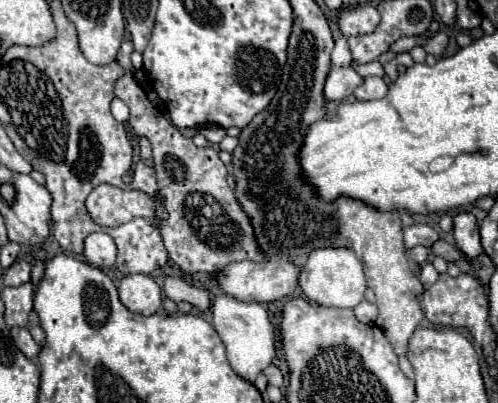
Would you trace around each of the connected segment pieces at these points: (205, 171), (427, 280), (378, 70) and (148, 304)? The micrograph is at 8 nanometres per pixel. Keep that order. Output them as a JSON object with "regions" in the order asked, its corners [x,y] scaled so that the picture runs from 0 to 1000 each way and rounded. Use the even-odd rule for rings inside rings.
{"regions":[[[[249,99],[237,124],[237,154],[249,169],[249,189],[229,208],[229,233],[261,268],[261,313],[277,337],[293,337],[305,357],[309,422],[317,447],[317,481],[325,486],[325,511],[333,541],[321,546],[321,586],[337,620],[337,635],[369,675],[434,675],[462,650],[506,645],[526,650],[538,635],[518,615],[510,596],[510,566],[502,566],[502,541],[486,526],[466,467],[454,452],[458,417],[438,392],[430,362],[398,367],[386,342],[357,328],[353,313],[317,283],[301,258],[289,223],[265,194],[265,104]]],[[[855,650],[855,655],[843,665],[843,700],[851,705],[851,715],[859,715],[859,710],[867,710],[876,695],[880,695],[876,665],[871,665],[863,650]]],[[[755,149],[755,154],[743,154],[743,159],[719,159],[719,154],[707,154],[703,159],[723,189],[771,189],[771,164]]],[[[261,680],[241,695],[237,710],[245,754],[285,784],[305,784],[325,764],[321,710],[293,680]]]]}

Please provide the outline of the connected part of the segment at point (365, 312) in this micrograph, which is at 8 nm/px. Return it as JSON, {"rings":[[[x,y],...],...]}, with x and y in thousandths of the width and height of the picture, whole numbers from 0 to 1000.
{"rings":[[[727,744],[727,754],[719,754],[719,764],[711,764],[711,779],[723,799],[735,799],[735,804],[747,804],[755,794],[755,779],[759,779],[759,764],[751,749],[739,749],[739,744]]]}

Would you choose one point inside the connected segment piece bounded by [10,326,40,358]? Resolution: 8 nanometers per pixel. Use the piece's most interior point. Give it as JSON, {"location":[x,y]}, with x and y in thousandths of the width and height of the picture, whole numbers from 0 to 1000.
{"location":[42,834]}

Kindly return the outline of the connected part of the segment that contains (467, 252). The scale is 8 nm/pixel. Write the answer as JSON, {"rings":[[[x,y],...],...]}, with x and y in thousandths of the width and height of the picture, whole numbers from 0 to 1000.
{"rings":[[[928,526],[928,531],[912,536],[912,596],[936,640],[952,645],[968,630],[960,551],[948,531]]]}

